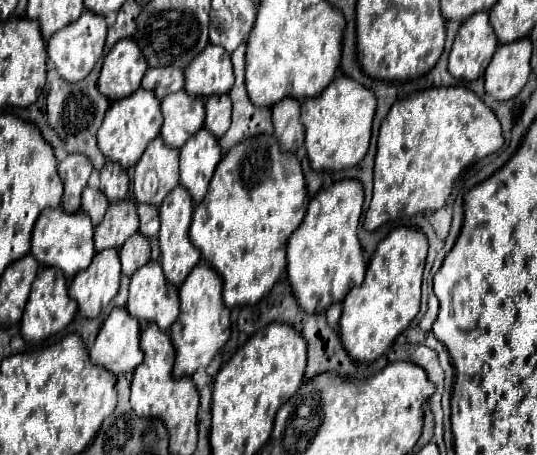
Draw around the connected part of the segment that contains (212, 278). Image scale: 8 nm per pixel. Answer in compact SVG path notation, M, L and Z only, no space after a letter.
M205 261L197 263L193 271L187 275L185 283L179 287L181 297L181 313L177 321L171 325L169 335L175 345L175 367L173 377L191 377L199 367L207 367L213 357L221 351L221 347L229 339L231 321L229 321L229 309L223 305L221 297L221 279L217 271L213 271Z

